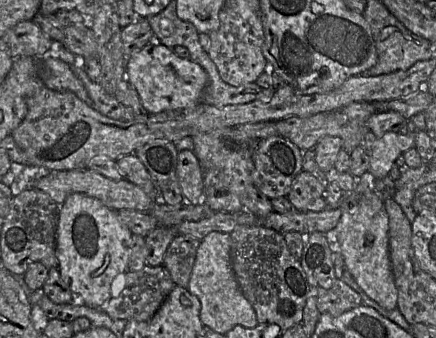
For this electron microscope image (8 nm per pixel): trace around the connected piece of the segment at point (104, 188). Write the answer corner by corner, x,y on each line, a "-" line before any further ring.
87,169
58,170
37,178
33,188
48,194
54,202
61,205
72,193
81,193
100,200
104,205
113,209
132,209
140,212
149,212
156,202
156,197
146,193
141,187
127,179
113,180
100,173

